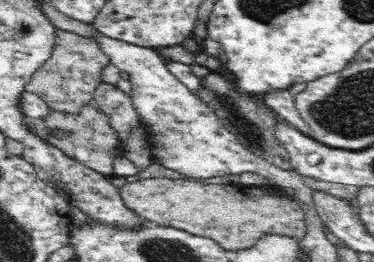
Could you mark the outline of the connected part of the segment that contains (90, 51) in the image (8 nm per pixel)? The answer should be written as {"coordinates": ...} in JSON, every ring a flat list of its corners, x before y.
{"coordinates":[[56,29,51,58,33,74,25,90,39,95,52,110,79,114,83,107,94,104,95,90,102,83,103,68,109,63,111,59,94,38]]}

